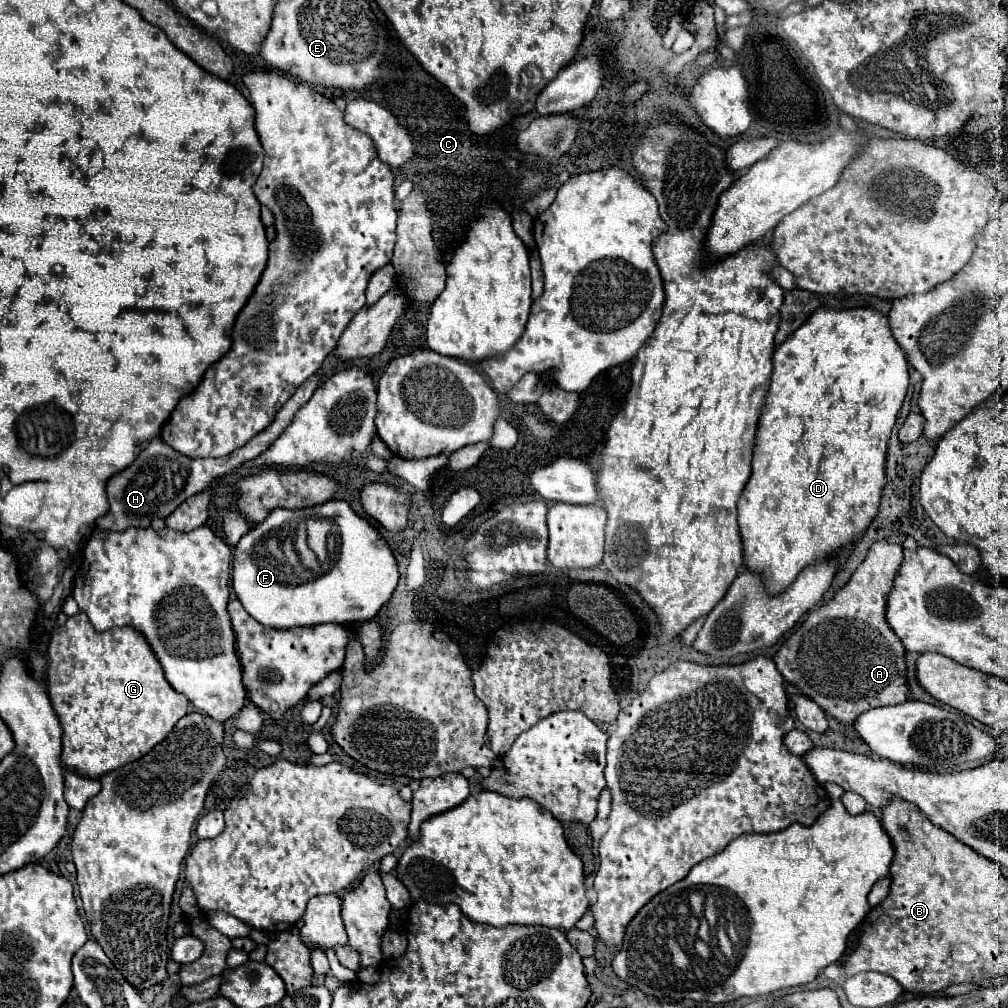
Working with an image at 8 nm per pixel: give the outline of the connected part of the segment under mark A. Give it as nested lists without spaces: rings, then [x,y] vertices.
[[[888,541],[874,543],[862,565],[852,575],[852,579],[834,595],[830,603],[808,613],[802,627],[798,627],[776,653],[774,661],[782,677],[788,683],[798,685],[802,693],[810,697],[814,703],[818,703],[826,715],[836,717],[844,725],[852,725],[858,715],[862,715],[872,707],[898,705],[908,697],[906,663],[904,663],[906,651],[902,649],[900,639],[886,625],[884,619],[886,593],[892,589],[892,579],[900,563],[902,563],[902,545],[892,545]]]

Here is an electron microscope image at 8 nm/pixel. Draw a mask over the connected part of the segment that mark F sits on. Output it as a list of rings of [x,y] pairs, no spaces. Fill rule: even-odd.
[[[330,499],[308,509],[274,509],[260,525],[250,529],[238,541],[232,563],[232,589],[238,601],[256,621],[274,629],[368,621],[392,597],[400,579],[398,565],[388,543],[366,519],[354,515],[344,499]],[[310,517],[330,519],[334,523],[338,551],[334,551],[334,559],[330,559],[330,567],[326,567],[322,575],[314,575],[314,579],[294,579],[298,571],[286,563],[282,565],[282,543],[294,543],[294,527],[290,521],[306,521]],[[344,575],[350,575],[350,585],[354,585],[352,575],[356,575],[356,591],[340,589],[340,583],[344,585]]]

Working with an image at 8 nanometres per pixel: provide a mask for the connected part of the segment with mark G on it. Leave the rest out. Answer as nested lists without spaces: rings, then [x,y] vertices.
[[[80,611],[52,635],[48,659],[50,699],[64,729],[60,761],[82,777],[100,779],[140,759],[188,713],[188,699],[166,683],[150,645],[130,627],[96,635],[86,613]]]

